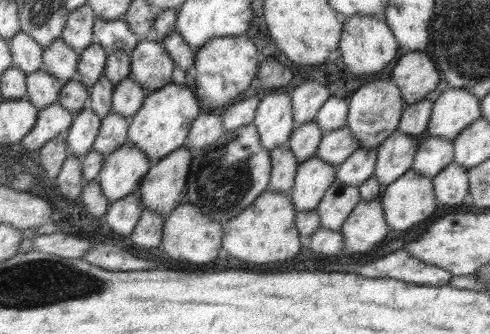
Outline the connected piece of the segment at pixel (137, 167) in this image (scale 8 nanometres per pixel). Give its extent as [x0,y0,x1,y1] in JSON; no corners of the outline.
[81,140,153,203]

